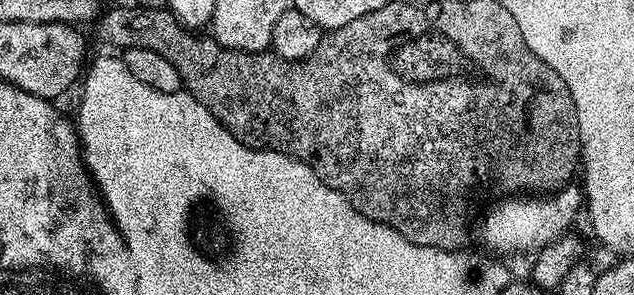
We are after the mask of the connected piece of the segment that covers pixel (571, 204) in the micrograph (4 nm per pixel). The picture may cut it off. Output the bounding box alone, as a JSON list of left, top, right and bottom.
[481,182,583,258]

